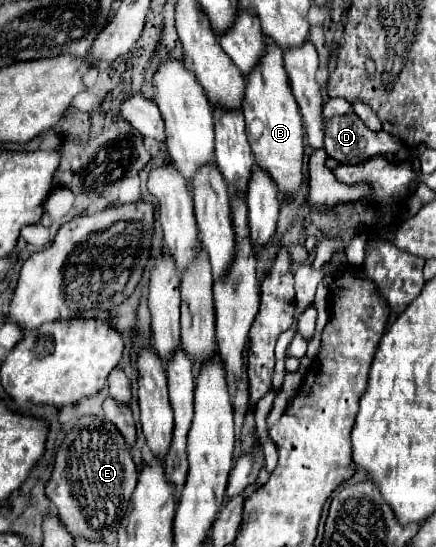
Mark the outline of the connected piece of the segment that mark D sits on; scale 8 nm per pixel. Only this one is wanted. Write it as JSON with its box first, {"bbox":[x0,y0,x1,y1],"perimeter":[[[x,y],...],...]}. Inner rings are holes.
{"bbox":[324,115,404,163],"perimeter":[[[344,115],[344,117],[332,117],[326,121],[326,139],[324,149],[330,157],[338,159],[340,163],[358,163],[358,159],[366,159],[380,153],[398,153],[404,147],[404,141],[398,137],[392,137],[386,131],[370,131],[358,115]]]}

